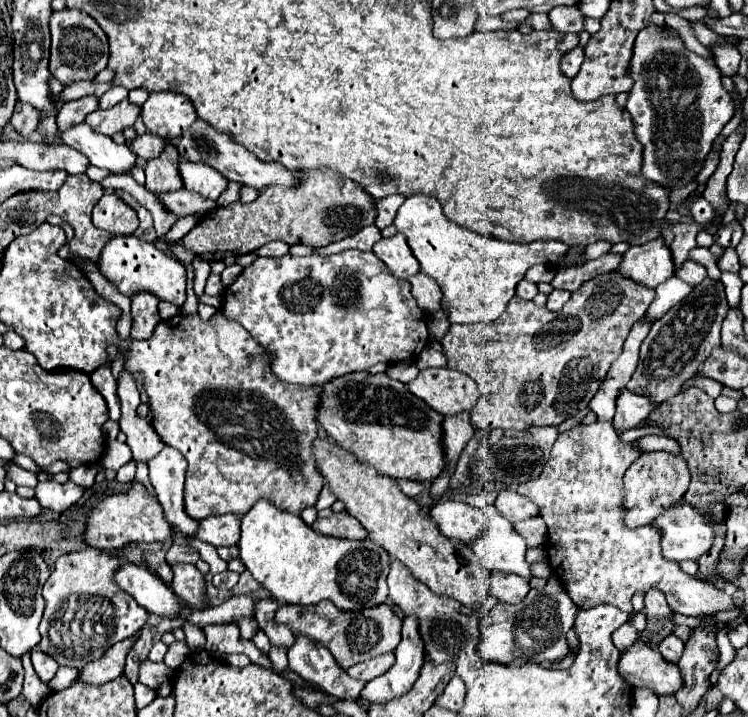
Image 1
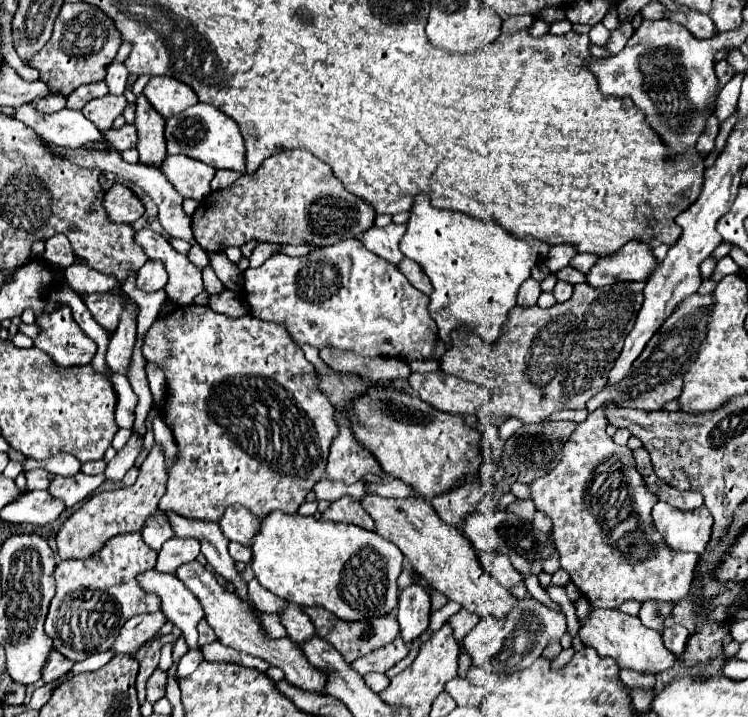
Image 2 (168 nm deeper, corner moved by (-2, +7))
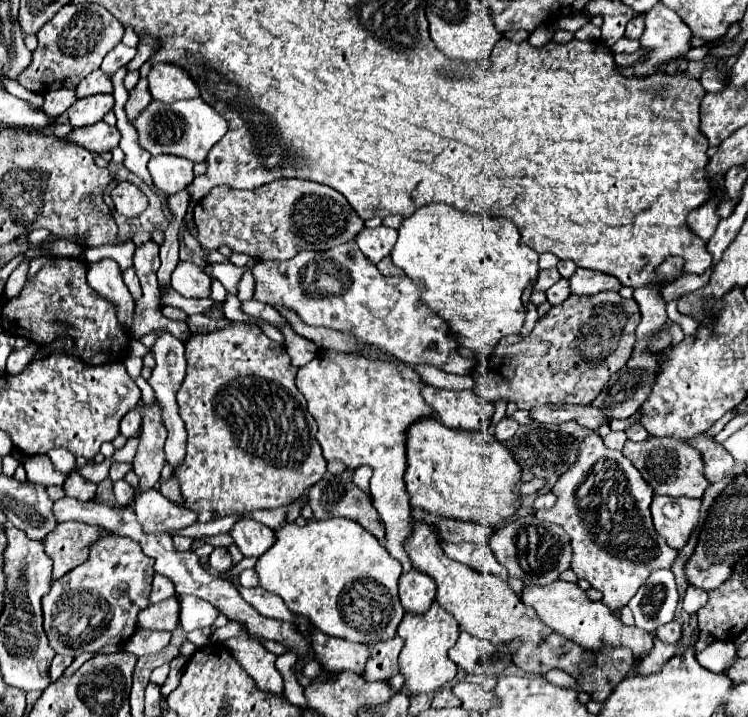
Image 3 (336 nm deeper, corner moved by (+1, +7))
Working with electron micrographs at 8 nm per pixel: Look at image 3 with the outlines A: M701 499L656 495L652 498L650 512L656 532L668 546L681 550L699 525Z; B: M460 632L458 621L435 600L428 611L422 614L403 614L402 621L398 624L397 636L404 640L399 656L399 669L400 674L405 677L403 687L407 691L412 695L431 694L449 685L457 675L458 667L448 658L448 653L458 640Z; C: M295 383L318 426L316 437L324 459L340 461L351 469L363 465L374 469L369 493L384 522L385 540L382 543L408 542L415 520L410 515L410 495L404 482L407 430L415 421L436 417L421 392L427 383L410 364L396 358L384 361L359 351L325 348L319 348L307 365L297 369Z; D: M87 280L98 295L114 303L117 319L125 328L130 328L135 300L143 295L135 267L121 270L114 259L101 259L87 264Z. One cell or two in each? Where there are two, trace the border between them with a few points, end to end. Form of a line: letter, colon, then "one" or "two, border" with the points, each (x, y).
A: one
B: one
C: one
D: two, border (121, 270), (123, 283), (135, 299)

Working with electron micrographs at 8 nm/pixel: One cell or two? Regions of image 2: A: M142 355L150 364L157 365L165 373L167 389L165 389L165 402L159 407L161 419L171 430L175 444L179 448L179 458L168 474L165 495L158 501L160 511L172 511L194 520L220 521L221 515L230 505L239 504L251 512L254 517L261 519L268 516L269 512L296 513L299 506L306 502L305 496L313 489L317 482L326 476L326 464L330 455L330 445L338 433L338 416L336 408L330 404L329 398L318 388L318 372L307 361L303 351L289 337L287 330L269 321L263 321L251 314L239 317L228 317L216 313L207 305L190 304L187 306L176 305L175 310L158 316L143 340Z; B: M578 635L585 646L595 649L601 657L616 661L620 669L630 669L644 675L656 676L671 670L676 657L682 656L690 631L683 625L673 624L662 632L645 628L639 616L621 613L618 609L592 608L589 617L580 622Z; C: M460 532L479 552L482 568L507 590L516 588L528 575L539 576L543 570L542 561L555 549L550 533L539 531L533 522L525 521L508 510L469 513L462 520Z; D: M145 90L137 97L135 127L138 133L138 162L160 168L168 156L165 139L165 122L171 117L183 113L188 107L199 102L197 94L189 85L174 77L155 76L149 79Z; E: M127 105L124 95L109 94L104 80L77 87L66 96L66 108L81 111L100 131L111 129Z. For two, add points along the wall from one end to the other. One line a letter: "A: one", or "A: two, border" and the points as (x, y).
A: one
B: two, border (661, 632), (662, 643), (676, 656)
C: two, border (479, 552), (481, 550), (501, 552), (524, 576)
D: two, border (141, 94), (152, 107), (165, 120)
E: two, border (108, 94), (92, 98), (81, 110)

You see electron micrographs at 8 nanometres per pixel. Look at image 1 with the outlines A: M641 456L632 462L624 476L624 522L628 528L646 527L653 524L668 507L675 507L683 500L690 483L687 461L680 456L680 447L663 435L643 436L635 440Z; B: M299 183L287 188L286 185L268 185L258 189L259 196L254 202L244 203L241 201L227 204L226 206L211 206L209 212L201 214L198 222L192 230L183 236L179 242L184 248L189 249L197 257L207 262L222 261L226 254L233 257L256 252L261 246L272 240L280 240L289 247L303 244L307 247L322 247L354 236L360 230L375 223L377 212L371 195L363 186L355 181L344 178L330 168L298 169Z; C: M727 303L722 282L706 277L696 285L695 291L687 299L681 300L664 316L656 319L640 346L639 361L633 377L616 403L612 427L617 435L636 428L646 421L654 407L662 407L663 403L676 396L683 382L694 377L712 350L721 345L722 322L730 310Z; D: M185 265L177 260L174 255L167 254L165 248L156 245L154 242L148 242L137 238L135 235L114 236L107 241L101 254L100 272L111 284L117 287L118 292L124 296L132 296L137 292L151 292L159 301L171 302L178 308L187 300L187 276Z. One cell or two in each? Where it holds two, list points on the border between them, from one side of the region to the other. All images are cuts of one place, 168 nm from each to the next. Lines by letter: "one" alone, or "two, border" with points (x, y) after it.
A: two, border (642, 453), (664, 450), (679, 455)
B: one
C: two, border (626, 388), (638, 395), (644, 395), (653, 407)
D: one

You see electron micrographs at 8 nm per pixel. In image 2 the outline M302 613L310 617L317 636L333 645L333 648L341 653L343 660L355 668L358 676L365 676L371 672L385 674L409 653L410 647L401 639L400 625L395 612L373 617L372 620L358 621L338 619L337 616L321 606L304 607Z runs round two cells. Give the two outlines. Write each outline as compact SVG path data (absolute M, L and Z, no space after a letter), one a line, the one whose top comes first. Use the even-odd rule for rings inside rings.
M307 606L302 608L302 613L310 617L313 622L317 636L323 641L328 641L341 653L343 660L353 663L359 657L366 656L373 650L377 650L388 643L392 643L400 636L400 625L395 612L387 613L384 616L373 617L372 620L344 621L338 619L333 613L321 606Z
M398 636L392 643L384 645L377 650L373 650L366 656L359 657L353 663L350 663L358 676L365 676L367 673L379 672L385 674L398 661L401 661L408 655L410 647L404 643L401 636Z

